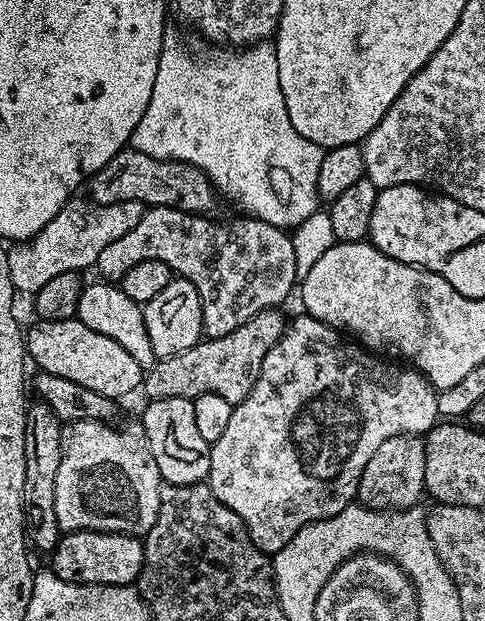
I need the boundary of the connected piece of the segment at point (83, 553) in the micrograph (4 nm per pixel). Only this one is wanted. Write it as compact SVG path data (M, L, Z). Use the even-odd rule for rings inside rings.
M67 532L51 553L51 570L68 584L132 585L145 565L145 545L126 532Z

